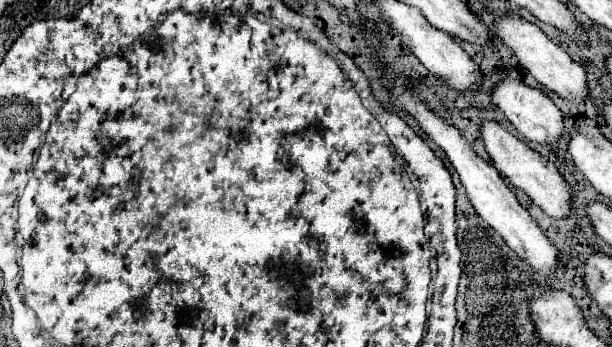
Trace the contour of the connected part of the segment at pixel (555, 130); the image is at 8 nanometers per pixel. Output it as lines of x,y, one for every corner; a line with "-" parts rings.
507,79
497,83
497,87
493,89
493,103
503,111
503,115
513,123
513,127
527,139
533,143
541,143
541,145
553,145
563,137
563,113
555,107
555,103
539,89
527,87
523,81
515,81
515,79

